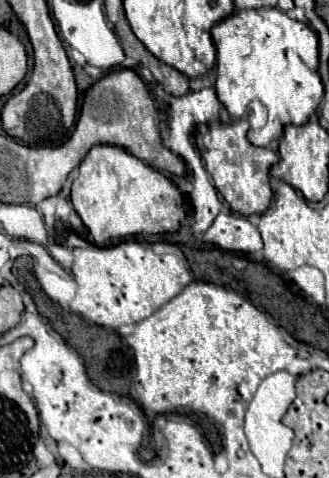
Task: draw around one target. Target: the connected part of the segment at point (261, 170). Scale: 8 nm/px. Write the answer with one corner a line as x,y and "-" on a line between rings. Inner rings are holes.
247,117
239,121
221,123
221,127
209,127
209,131
197,135
197,149
203,157
207,173
213,177
217,193
231,205
233,211
249,217
253,213
263,213
271,205
273,191
269,187
269,167
279,161
277,153
265,147
255,147
247,139
249,121

